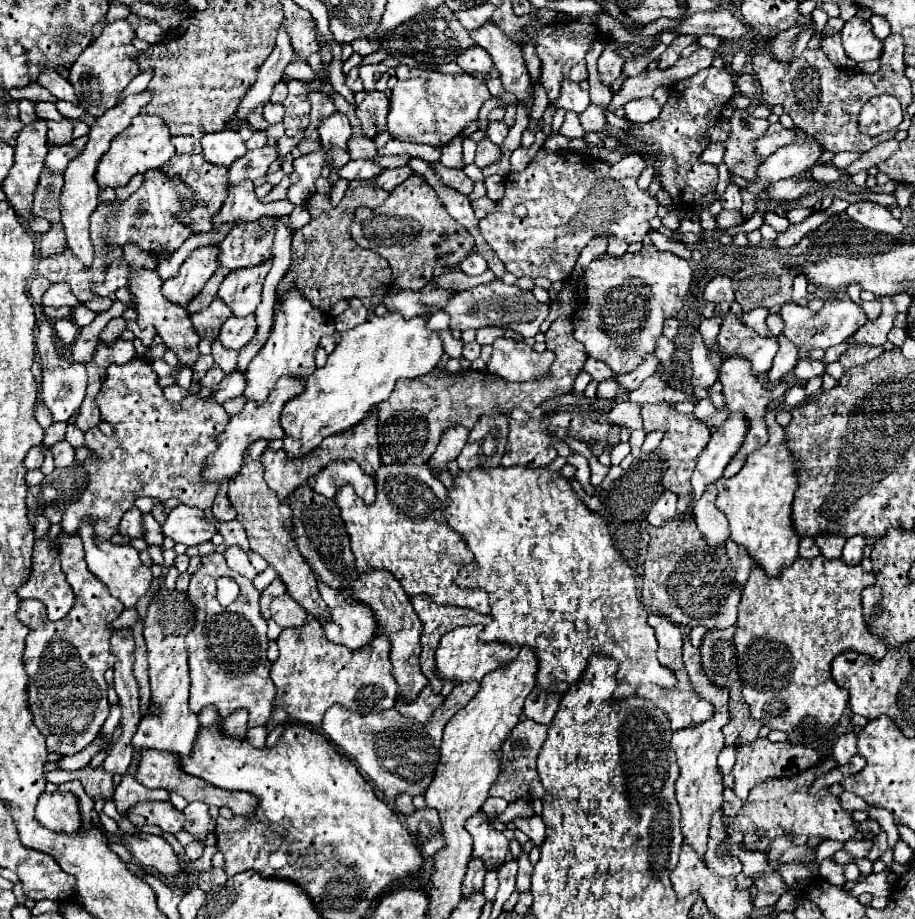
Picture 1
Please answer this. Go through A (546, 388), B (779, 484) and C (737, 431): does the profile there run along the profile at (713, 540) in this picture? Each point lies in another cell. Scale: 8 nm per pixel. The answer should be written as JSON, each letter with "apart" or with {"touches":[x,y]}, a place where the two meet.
{"A":"apart","B":{"touches":[721,511]},"C":{"touches":[702,494]}}

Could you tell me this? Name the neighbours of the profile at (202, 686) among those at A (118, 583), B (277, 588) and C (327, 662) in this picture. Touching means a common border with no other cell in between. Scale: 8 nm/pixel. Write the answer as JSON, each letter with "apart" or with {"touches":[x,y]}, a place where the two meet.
{"A":"apart","B":{"touches":[259,608]},"C":{"touches":[273,693]}}

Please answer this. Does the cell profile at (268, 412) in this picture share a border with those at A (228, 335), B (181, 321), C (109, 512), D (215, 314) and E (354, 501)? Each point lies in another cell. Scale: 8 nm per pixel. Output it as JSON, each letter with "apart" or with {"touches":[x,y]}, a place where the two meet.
{"A":"apart","B":"apart","C":{"touches":[208,455]},"D":"apart","E":"apart"}

